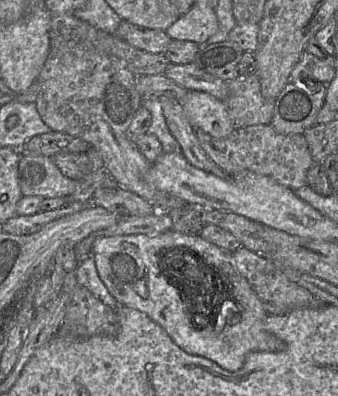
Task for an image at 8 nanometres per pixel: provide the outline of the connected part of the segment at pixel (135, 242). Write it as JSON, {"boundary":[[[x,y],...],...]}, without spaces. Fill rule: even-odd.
{"boundary":[[[168,230],[163,233],[157,234],[157,235],[144,235],[144,234],[138,234],[138,235],[125,235],[125,236],[113,236],[113,237],[102,237],[98,238],[95,240],[93,247],[92,247],[92,253],[91,255],[95,259],[95,264],[96,264],[96,269],[99,274],[100,279],[110,292],[110,294],[117,300],[119,304],[122,304],[126,307],[136,309],[140,312],[145,313],[151,320],[153,320],[155,323],[157,323],[159,326],[161,326],[166,333],[170,336],[170,338],[174,341],[176,345],[178,345],[181,349],[183,349],[185,352],[192,354],[192,355],[197,355],[197,356],[202,356],[205,357],[213,362],[215,362],[217,365],[219,365],[221,368],[235,372],[238,371],[244,364],[246,356],[251,353],[251,352],[256,352],[256,351],[263,351],[263,352],[279,352],[283,351],[285,349],[285,344],[282,340],[271,334],[267,329],[265,328],[265,319],[268,315],[266,312],[262,302],[260,299],[257,297],[256,293],[253,291],[251,285],[249,282],[238,272],[234,258],[232,256],[232,253],[227,252],[220,248],[219,246],[203,239],[199,234],[198,235],[185,235],[179,232],[176,232],[174,230]],[[178,247],[178,248],[189,248],[196,252],[198,256],[201,258],[201,266],[203,266],[204,263],[204,271],[209,270],[210,274],[221,274],[225,276],[225,281],[232,281],[232,284],[239,284],[243,285],[245,287],[245,290],[236,290],[236,293],[232,293],[229,295],[232,295],[234,298],[234,301],[238,303],[238,310],[232,310],[232,300],[231,296],[227,296],[221,300],[218,301],[215,304],[215,308],[219,310],[218,313],[216,314],[207,314],[206,313],[206,318],[204,319],[203,317],[192,317],[192,314],[190,314],[190,310],[188,308],[184,308],[184,300],[188,300],[188,303],[192,303],[192,295],[193,294],[188,294],[188,288],[187,288],[187,283],[185,283],[185,287],[179,286],[177,283],[173,282],[166,274],[166,269],[165,267],[161,264],[162,260],[162,255],[164,252],[170,250],[171,248]]]}

